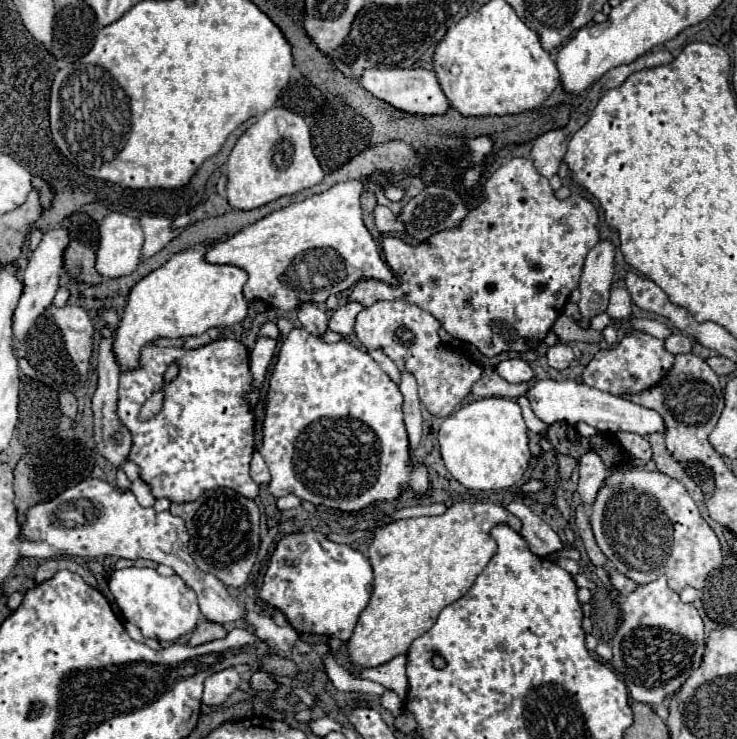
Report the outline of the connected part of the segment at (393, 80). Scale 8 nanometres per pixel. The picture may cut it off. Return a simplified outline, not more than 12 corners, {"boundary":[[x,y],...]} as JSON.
{"boundary":[[366,69],[360,83],[404,113],[444,115],[436,73]]}

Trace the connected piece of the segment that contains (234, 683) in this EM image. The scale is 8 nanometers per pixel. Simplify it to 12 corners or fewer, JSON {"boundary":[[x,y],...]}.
{"boundary":[[234,667],[204,681],[202,703],[222,705],[240,683]]}

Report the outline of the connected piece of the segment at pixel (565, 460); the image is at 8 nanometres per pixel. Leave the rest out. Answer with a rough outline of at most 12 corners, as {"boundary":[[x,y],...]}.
{"boundary":[[558,455],[558,475],[568,479],[578,459]]}

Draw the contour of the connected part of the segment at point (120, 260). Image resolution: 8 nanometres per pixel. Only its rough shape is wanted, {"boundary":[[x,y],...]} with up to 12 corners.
{"boundary":[[110,213],[100,223],[96,271],[116,279],[140,263],[138,219]]}

